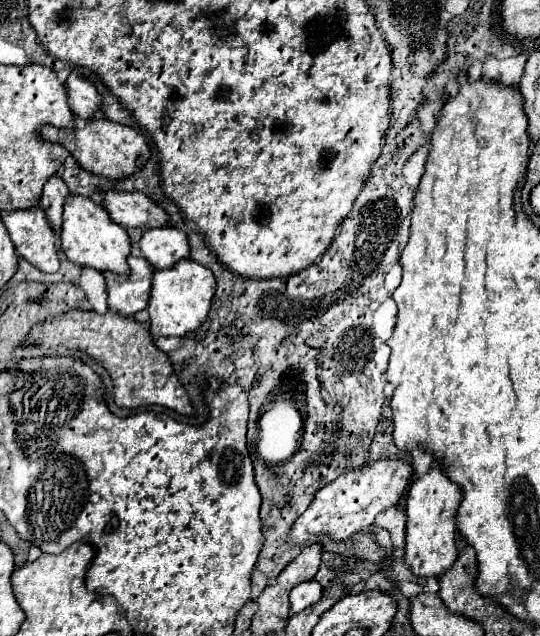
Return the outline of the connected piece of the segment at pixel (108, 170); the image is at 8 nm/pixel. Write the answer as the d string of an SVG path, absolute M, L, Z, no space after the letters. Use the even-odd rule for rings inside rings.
M92 117L92 121L86 121L86 125L82 129L78 129L78 127L56 129L52 125L42 125L40 133L48 141L56 141L56 143L64 145L74 155L74 159L78 161L78 165L82 169L108 177L108 179L114 179L114 181L136 173L138 169L144 167L144 163L150 157L150 149L148 149L148 143L142 133L138 133L132 127L104 119L104 117Z

